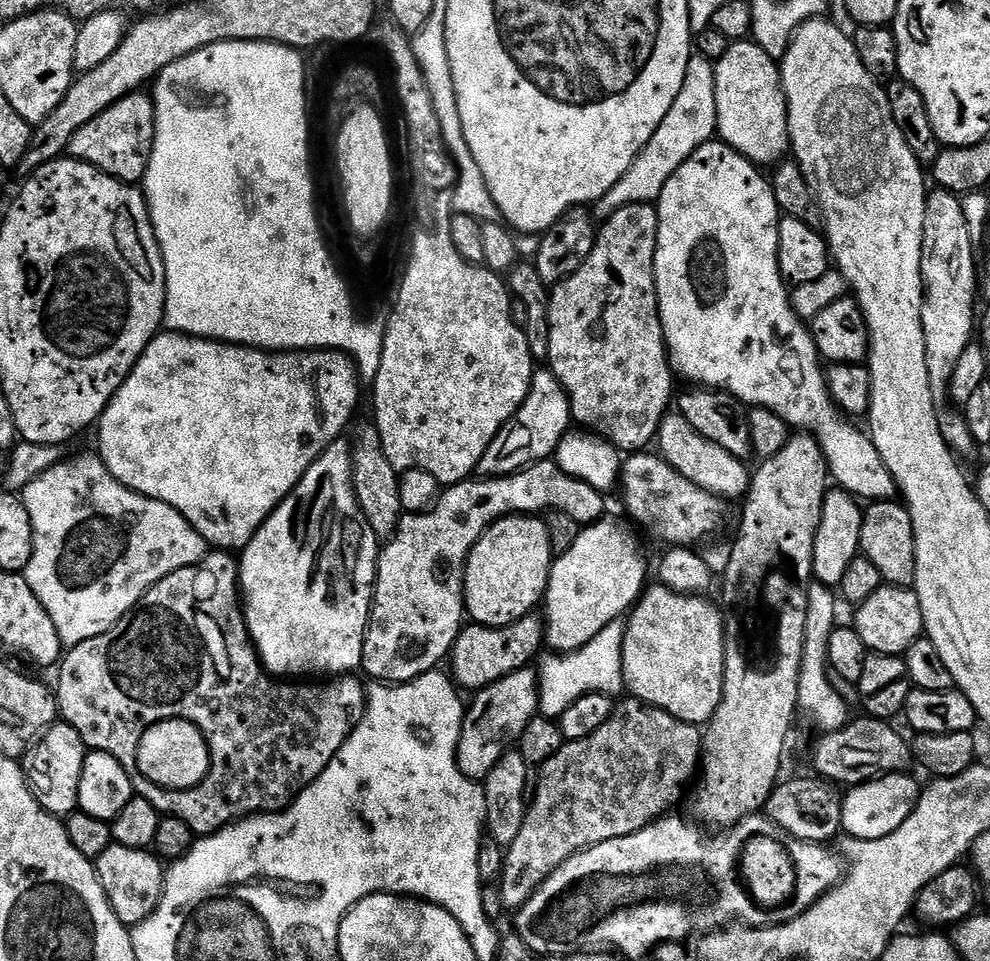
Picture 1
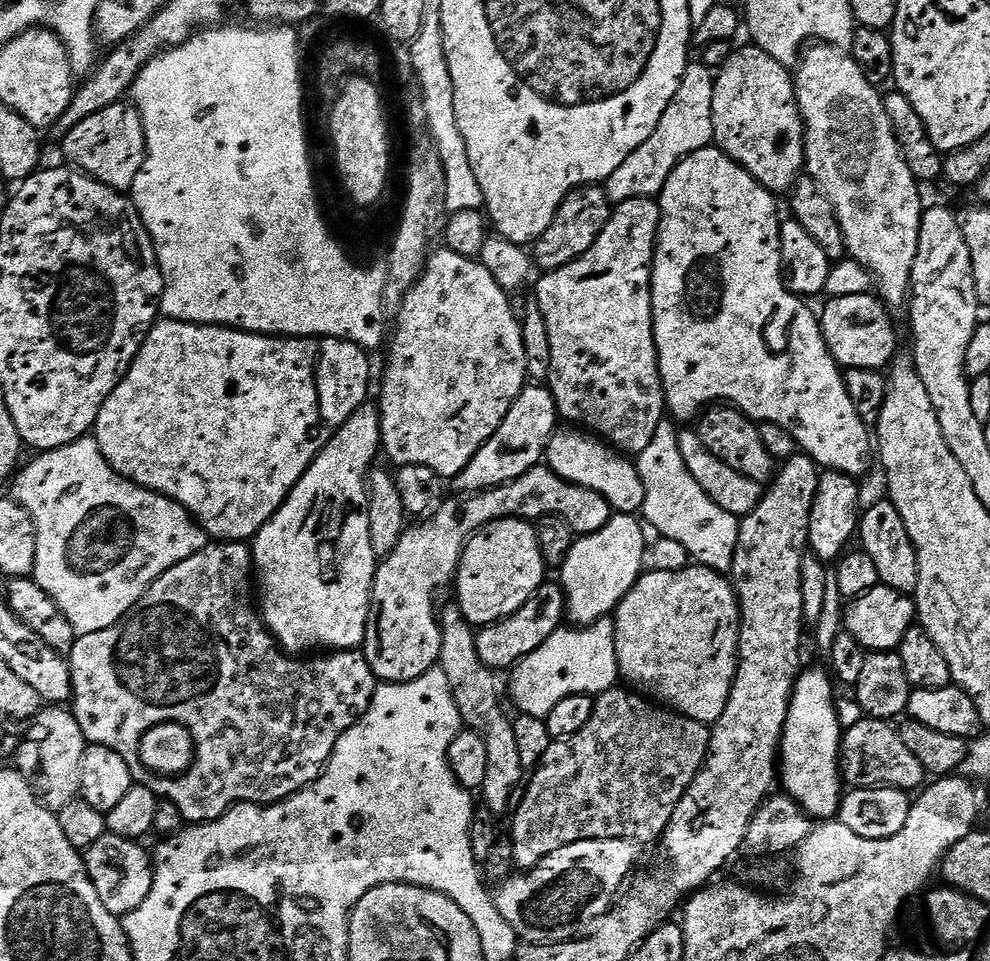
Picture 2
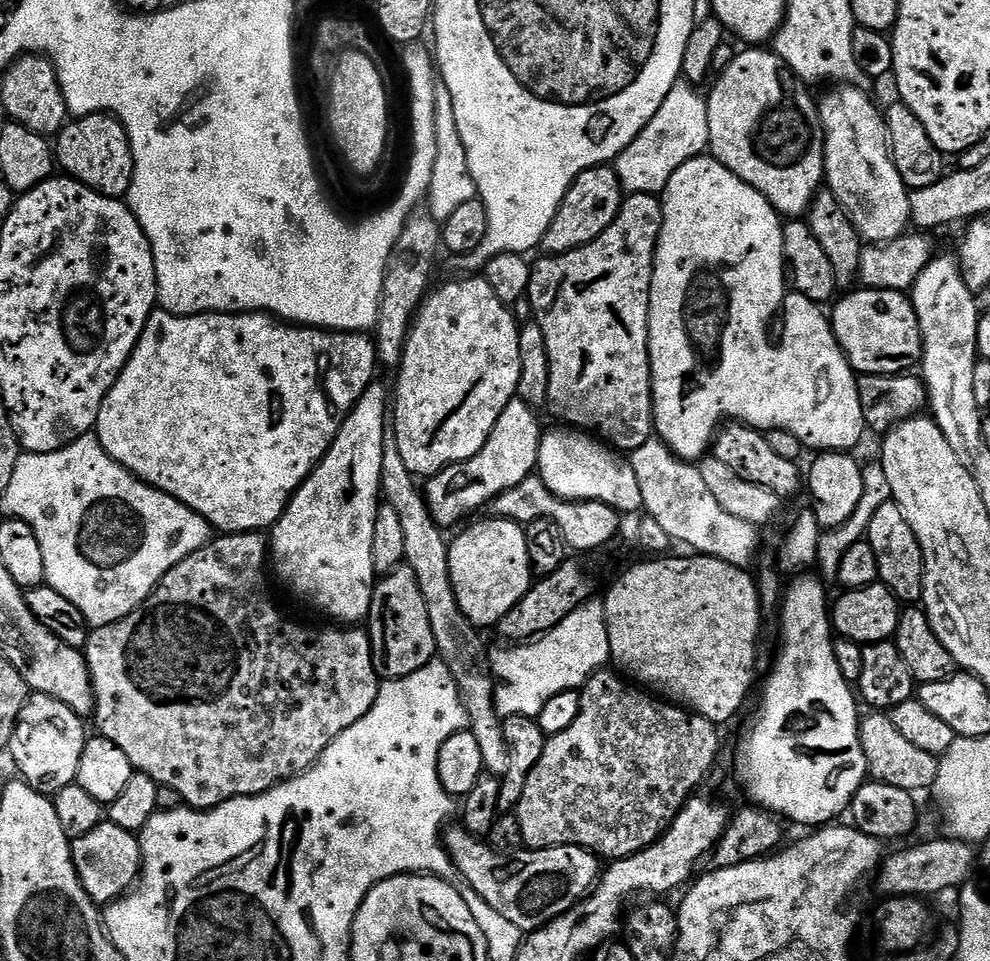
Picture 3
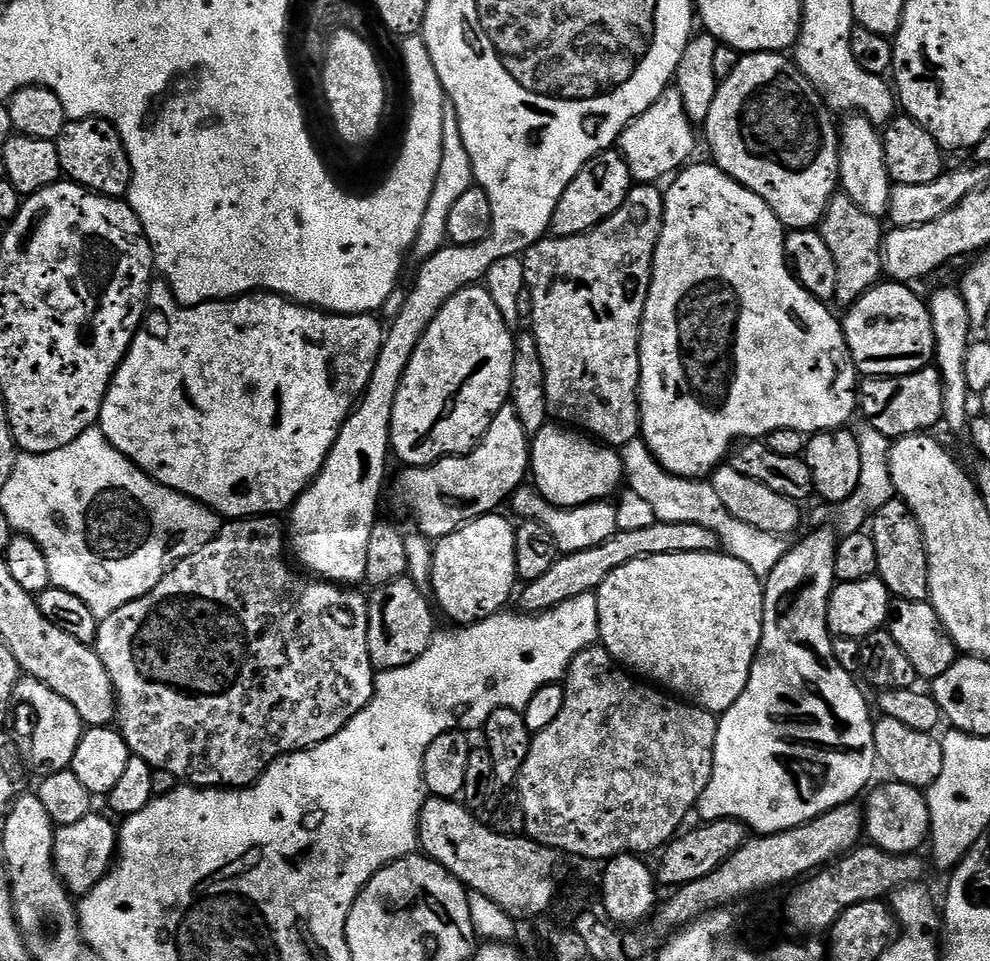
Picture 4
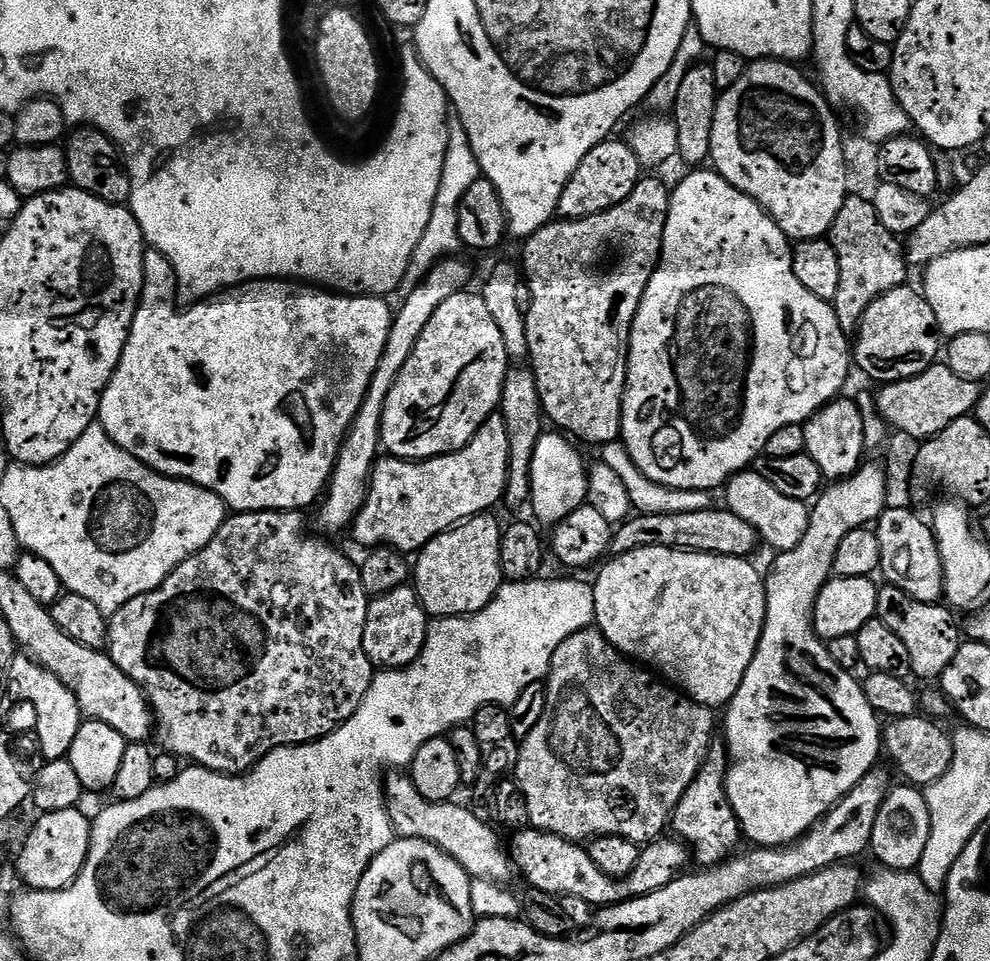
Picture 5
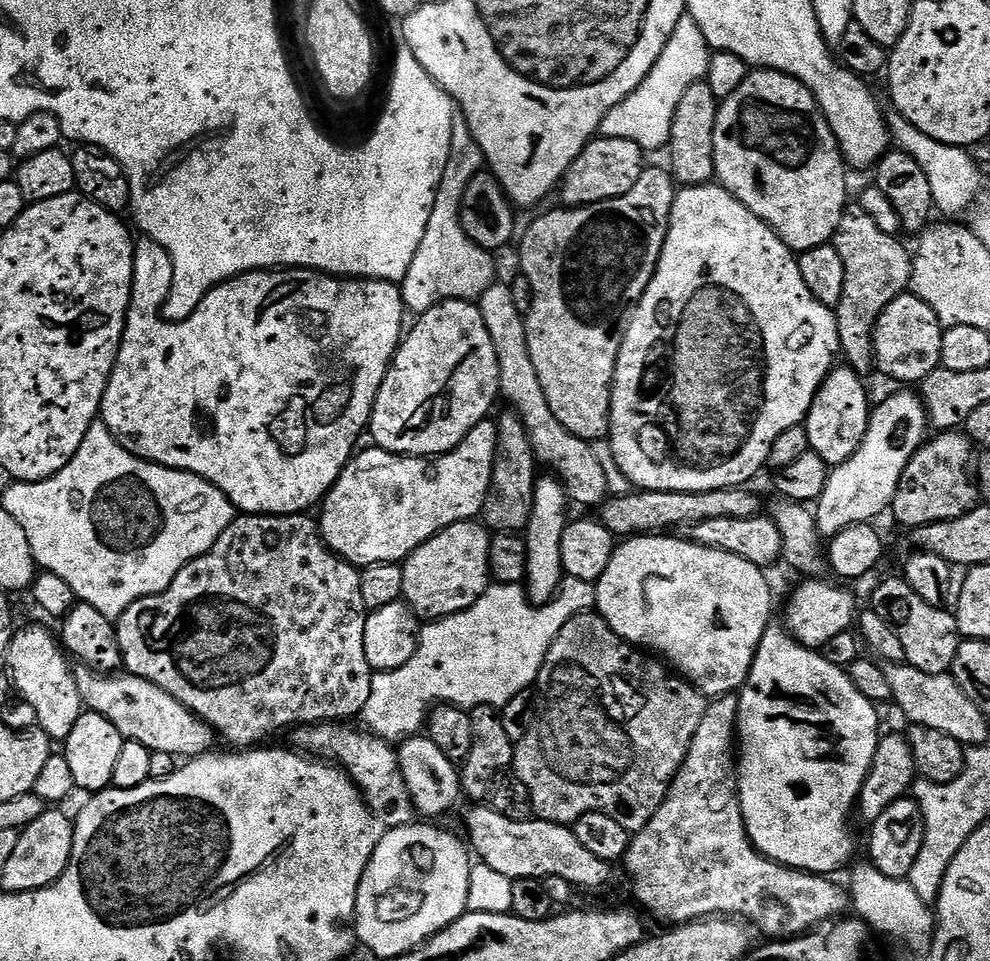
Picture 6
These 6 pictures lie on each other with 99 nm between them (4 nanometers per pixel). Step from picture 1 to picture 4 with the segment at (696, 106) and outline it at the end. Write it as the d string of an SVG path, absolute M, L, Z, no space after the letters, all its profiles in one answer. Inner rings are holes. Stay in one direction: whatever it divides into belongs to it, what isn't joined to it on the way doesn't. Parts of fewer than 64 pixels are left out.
M670 86L661 94L658 102L654 102L654 106L650 106L650 110L646 110L641 116L634 118L634 122L630 122L630 126L626 126L626 130L618 141L618 151L624 157L626 166L630 166L630 174L636 184L656 184L663 176L671 177L681 171L693 159L692 151L696 148L696 132L697 129L690 122L686 110L682 106L682 98L678 94L678 90L675 86Z

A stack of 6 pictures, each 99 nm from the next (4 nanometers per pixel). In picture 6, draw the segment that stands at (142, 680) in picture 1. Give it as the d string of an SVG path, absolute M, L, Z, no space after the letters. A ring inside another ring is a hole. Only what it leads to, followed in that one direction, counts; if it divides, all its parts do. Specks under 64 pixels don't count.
M237 515L236 519L214 542L214 546L198 559L190 561L170 582L165 592L157 596L144 596L134 602L115 621L118 634L118 646L122 646L124 668L131 675L146 678L154 682L166 694L178 698L182 706L186 706L196 716L204 720L214 729L221 741L225 740L236 750L248 750L253 746L265 743L267 736L280 732L283 728L295 729L297 726L322 724L325 722L344 722L348 716L359 717L366 706L366 698L370 698L372 689L372 667L366 662L366 618L369 609L362 602L362 586L360 585L360 568L348 563L336 553L330 551L328 544L320 536L320 525L311 515L294 516L250 516Z

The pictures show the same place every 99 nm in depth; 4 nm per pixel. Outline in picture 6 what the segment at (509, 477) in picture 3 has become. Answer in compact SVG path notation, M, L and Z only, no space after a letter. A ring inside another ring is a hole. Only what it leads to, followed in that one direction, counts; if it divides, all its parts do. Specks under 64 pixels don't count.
M491 419L478 422L464 441L443 456L399 456L375 446L357 451L322 501L320 536L330 551L357 566L400 564L431 536L446 526L476 520L483 513L496 457L496 426Z

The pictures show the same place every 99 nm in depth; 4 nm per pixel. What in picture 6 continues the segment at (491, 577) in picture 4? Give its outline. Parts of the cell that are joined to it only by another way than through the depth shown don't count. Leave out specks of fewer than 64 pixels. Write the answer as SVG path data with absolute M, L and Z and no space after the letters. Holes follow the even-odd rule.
M463 520L457 524L446 526L438 534L431 536L418 550L409 554L403 561L402 567L402 597L404 603L409 604L417 616L425 621L441 620L443 616L453 616L478 602L478 598L490 587L490 542L489 529L476 520Z

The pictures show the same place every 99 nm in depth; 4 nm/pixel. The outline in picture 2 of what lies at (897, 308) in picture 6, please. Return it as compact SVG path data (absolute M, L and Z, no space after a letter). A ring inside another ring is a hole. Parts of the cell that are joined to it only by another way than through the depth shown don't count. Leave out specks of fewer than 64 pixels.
M872 294L851 296L850 298L838 298L834 296L827 302L829 304L825 306L824 313L821 311L818 316L820 329L824 335L828 352L836 359L836 363L840 365L841 369L887 369L898 355L898 349L896 349L896 324L892 321L893 313L890 311L888 305Z

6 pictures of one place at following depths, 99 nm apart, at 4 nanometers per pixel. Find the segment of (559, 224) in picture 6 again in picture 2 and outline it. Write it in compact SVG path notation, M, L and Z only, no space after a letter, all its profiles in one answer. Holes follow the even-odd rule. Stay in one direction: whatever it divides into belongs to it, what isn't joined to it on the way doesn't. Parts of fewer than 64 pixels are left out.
M630 198L626 202L615 205L612 216L606 222L602 234L598 234L598 242L582 254L574 262L562 266L562 270L543 273L535 281L534 299L542 310L542 318L546 318L546 330L550 334L550 374L547 383L550 385L552 397L556 400L556 411L561 421L569 420L569 425L579 426L597 438L603 438L611 447L624 454L639 454L646 450L650 438L654 438L654 430L666 418L664 402L664 383L660 377L660 357L656 354L656 339L652 333L652 263L656 257L656 239L660 237L660 206L653 198Z

